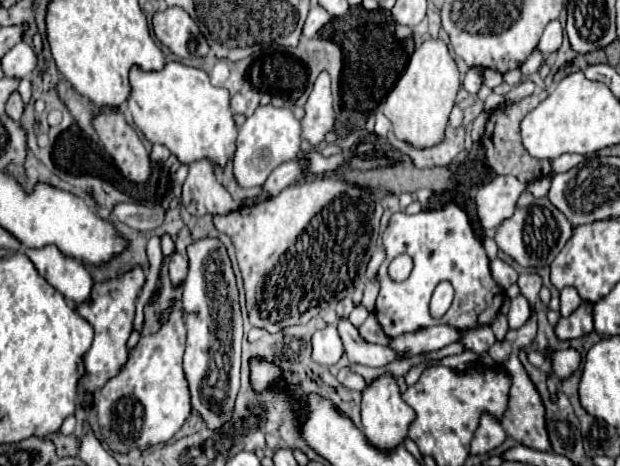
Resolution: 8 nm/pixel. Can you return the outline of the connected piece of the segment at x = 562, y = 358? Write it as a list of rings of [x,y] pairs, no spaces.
[[[574,349],[552,353],[552,377],[548,381],[548,389],[550,389],[552,397],[554,397],[556,389],[560,387],[560,379],[572,375],[574,369],[578,367],[578,363],[580,363],[580,353]]]

